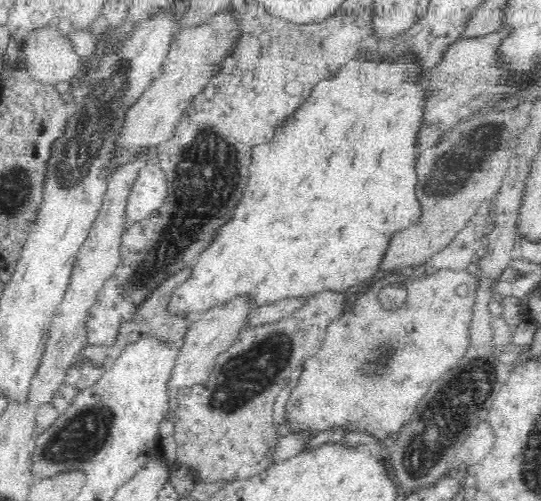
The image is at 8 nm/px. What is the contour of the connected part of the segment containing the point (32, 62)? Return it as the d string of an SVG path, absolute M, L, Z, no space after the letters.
M50 27L35 29L23 37L28 46L23 54L24 71L41 84L66 82L82 68L81 57L74 52L69 37Z

